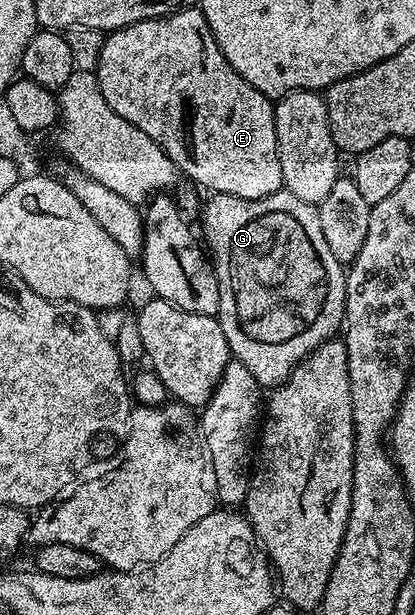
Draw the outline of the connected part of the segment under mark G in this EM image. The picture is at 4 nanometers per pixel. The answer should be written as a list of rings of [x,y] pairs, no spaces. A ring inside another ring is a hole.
[[[281,189],[270,196],[262,196],[258,200],[239,198],[229,194],[213,193],[212,198],[204,206],[204,238],[207,253],[210,255],[213,270],[216,271],[218,280],[218,296],[220,297],[220,327],[226,336],[228,353],[233,359],[242,364],[250,371],[250,376],[258,380],[262,388],[275,388],[283,386],[284,381],[294,372],[294,368],[301,360],[313,354],[322,343],[329,338],[337,337],[344,320],[344,301],[346,301],[346,270],[338,260],[330,253],[330,248],[322,236],[322,224],[320,223],[320,211],[313,203],[306,200],[298,200],[289,190]]]

